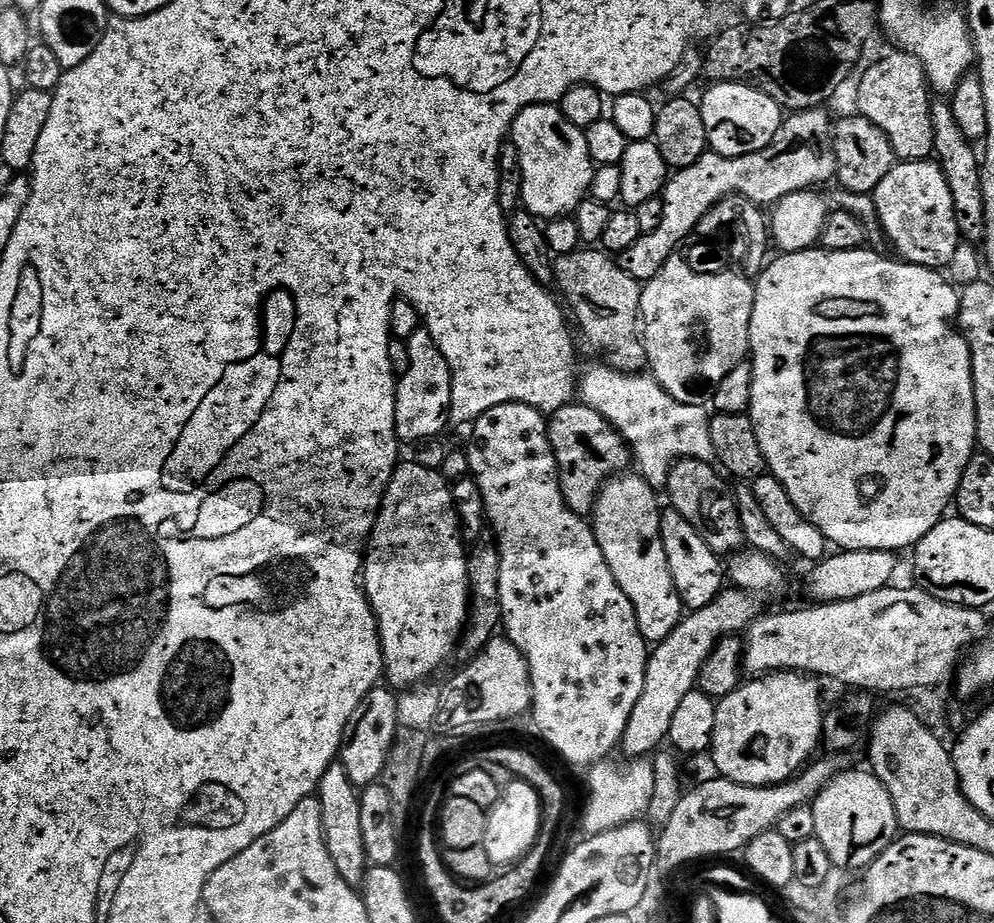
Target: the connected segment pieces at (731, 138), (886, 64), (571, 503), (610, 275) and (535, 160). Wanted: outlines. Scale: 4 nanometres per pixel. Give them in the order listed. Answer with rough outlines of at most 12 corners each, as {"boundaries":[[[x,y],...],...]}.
{"boundaries":[[[748,84],[698,100],[708,147],[726,159],[772,147],[786,116]],[[899,50],[859,73],[855,111],[897,161],[933,155],[924,67]],[[602,414],[547,417],[566,506],[587,517],[630,449]],[[603,250],[555,257],[559,295],[616,372],[646,357],[641,281]],[[524,108],[510,142],[520,198],[549,222],[575,213],[594,171],[585,129]]]}

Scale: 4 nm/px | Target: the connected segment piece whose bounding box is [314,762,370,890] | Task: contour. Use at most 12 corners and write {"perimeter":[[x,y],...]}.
{"perimeter":[[337,762],[314,795],[330,862],[355,890],[370,868],[360,792]]}

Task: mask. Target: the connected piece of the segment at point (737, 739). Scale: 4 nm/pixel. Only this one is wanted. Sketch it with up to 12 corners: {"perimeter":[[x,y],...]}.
{"perimeter":[[774,672],[716,705],[723,779],[767,788],[825,735],[813,677]]}

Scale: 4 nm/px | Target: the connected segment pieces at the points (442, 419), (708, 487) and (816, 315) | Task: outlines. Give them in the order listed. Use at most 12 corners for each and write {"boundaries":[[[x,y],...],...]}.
{"boundaries":[[[430,334],[406,341],[396,382],[397,441],[450,424],[452,375]],[[707,461],[675,462],[671,509],[717,556],[744,542],[733,493]],[[939,271],[754,280],[750,419],[845,552],[911,549],[978,448]]]}

